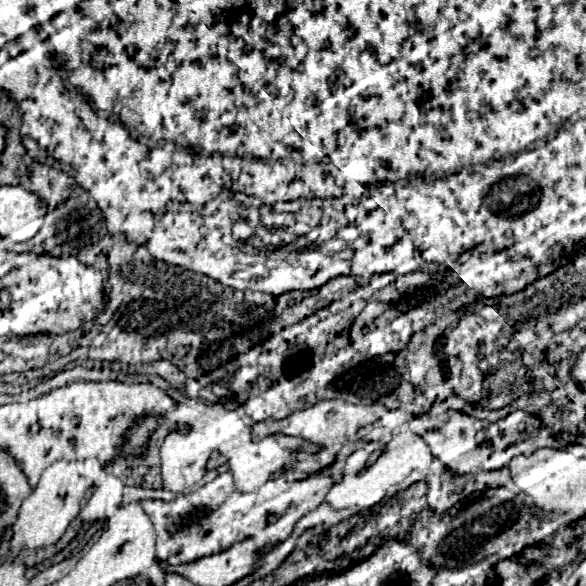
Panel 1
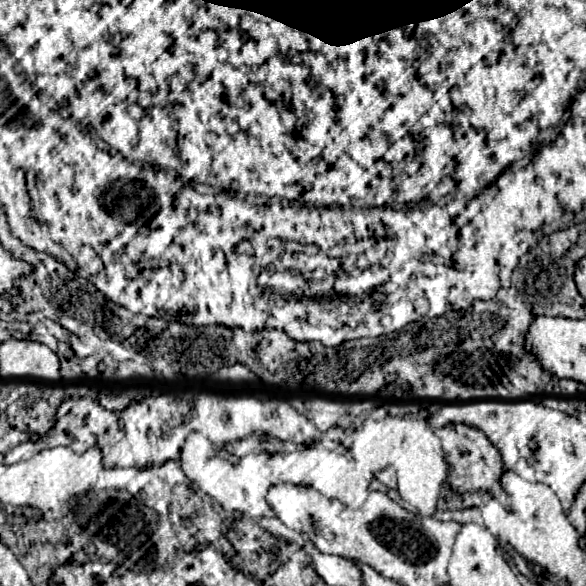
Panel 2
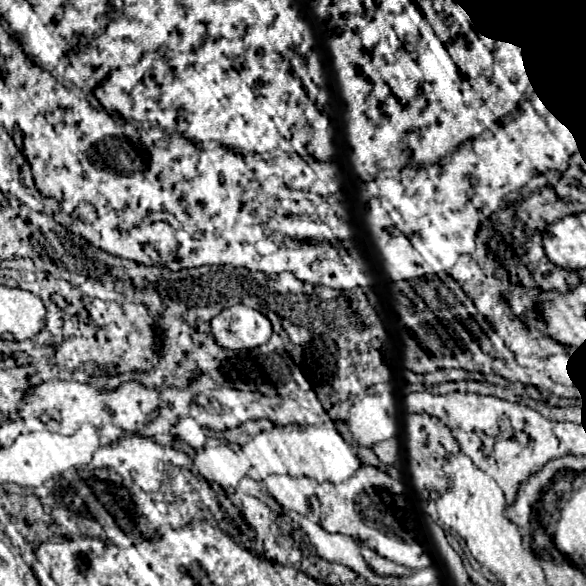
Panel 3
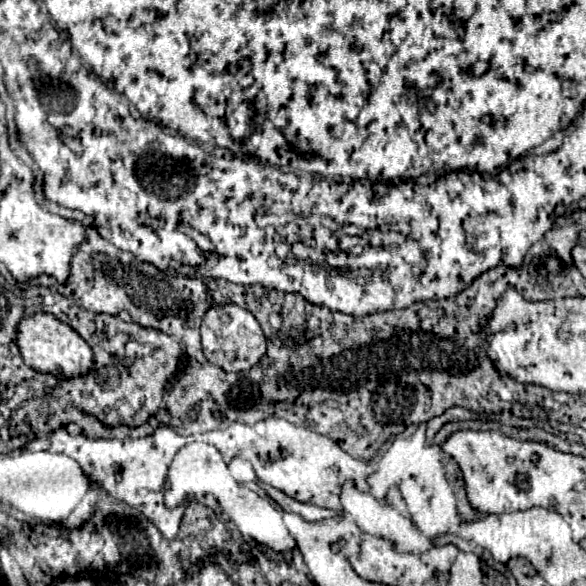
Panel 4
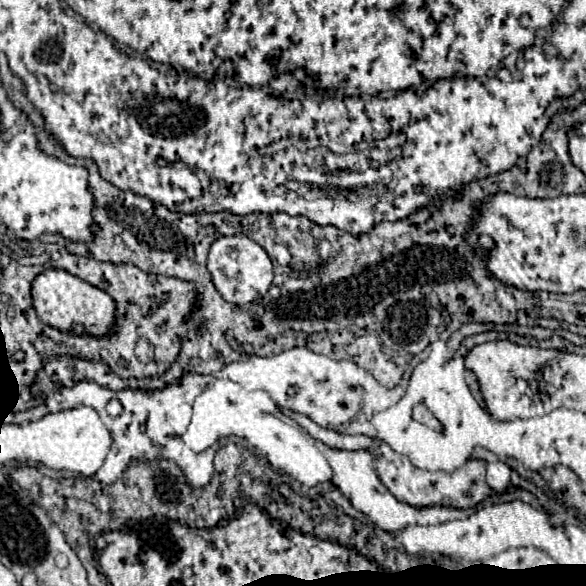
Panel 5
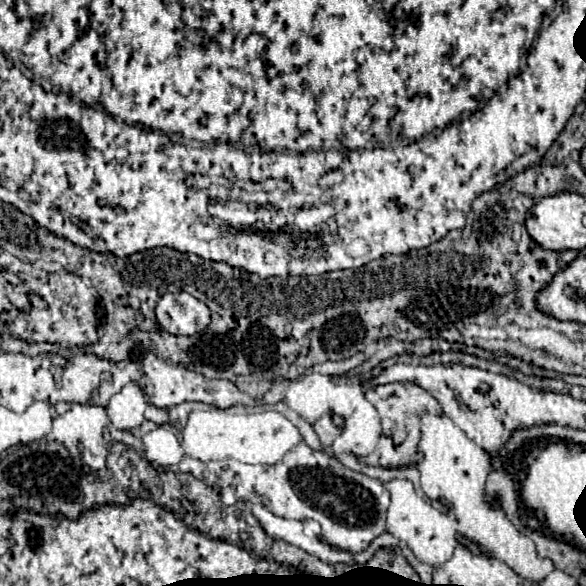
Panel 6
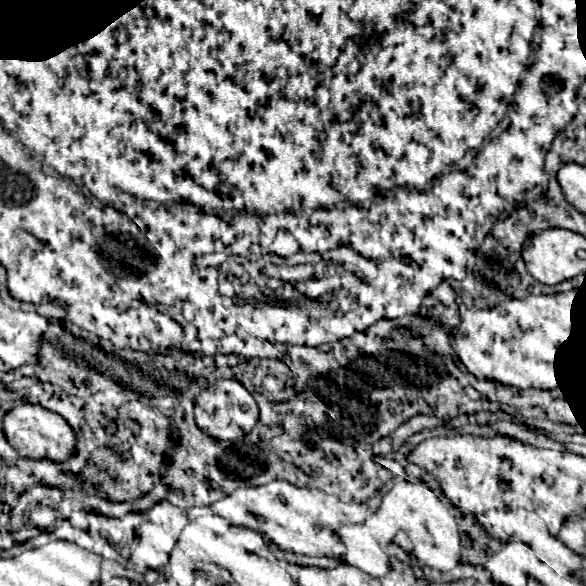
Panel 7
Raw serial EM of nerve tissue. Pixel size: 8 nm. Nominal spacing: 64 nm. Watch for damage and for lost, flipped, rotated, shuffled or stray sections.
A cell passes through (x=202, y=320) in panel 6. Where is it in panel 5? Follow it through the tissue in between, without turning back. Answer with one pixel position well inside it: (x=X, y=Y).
(x=242, y=272)

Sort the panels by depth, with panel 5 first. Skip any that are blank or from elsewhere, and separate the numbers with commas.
5, 4, 7, 1, 2, 3, 6

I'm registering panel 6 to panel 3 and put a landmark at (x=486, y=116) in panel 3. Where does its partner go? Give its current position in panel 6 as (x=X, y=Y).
(x=475, y=91)

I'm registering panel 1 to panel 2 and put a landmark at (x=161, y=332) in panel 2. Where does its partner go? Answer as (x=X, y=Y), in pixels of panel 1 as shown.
(x=452, y=284)

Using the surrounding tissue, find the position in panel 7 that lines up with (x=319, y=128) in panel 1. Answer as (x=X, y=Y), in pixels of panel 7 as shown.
(x=279, y=154)

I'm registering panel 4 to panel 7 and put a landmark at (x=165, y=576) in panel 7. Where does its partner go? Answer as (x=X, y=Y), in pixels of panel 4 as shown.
(x=152, y=496)

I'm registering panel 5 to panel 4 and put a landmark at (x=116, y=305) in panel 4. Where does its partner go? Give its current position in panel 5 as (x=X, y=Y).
(x=124, y=248)

